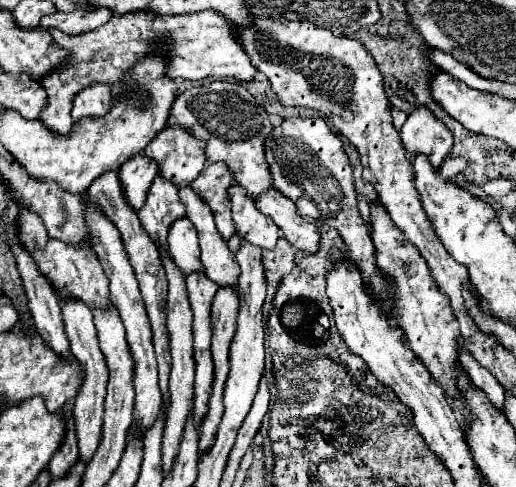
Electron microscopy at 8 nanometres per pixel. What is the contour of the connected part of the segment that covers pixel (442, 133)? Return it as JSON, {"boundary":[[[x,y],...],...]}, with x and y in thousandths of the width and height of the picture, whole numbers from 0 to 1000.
{"boundary":[[[810,220],[810,228],[795,232],[775,265],[775,281],[795,326],[826,318],[841,351],[857,343],[876,310],[876,273],[826,220]]]}

